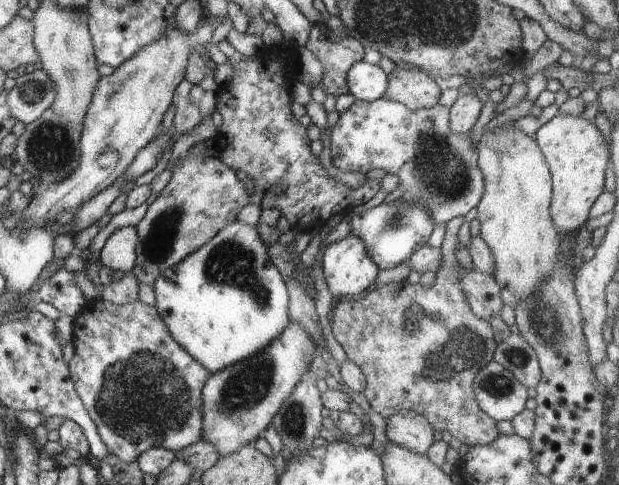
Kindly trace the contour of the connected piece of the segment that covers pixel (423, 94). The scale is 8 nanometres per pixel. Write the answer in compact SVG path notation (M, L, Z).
M395 67L382 98L404 104L409 110L433 108L439 102L441 88L425 71L414 72Z

